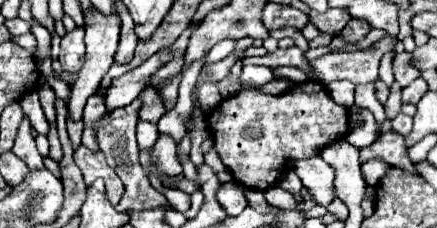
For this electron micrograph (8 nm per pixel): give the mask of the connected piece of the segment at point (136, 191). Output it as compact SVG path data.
M134 100L132 104L124 106L122 110L112 110L112 112L106 112L98 122L94 122L94 134L96 134L96 140L98 140L98 146L100 150L104 152L108 164L116 170L116 174L120 176L120 180L124 182L126 186L126 192L120 200L120 204L116 206L120 212L128 212L132 208L136 208L136 204L140 204L140 200L152 200L152 204L164 204L168 208L168 202L166 198L156 192L150 182L148 182L148 176L144 174L140 162L138 162L138 142L136 142L136 122L138 122L138 108L140 108L140 100Z

